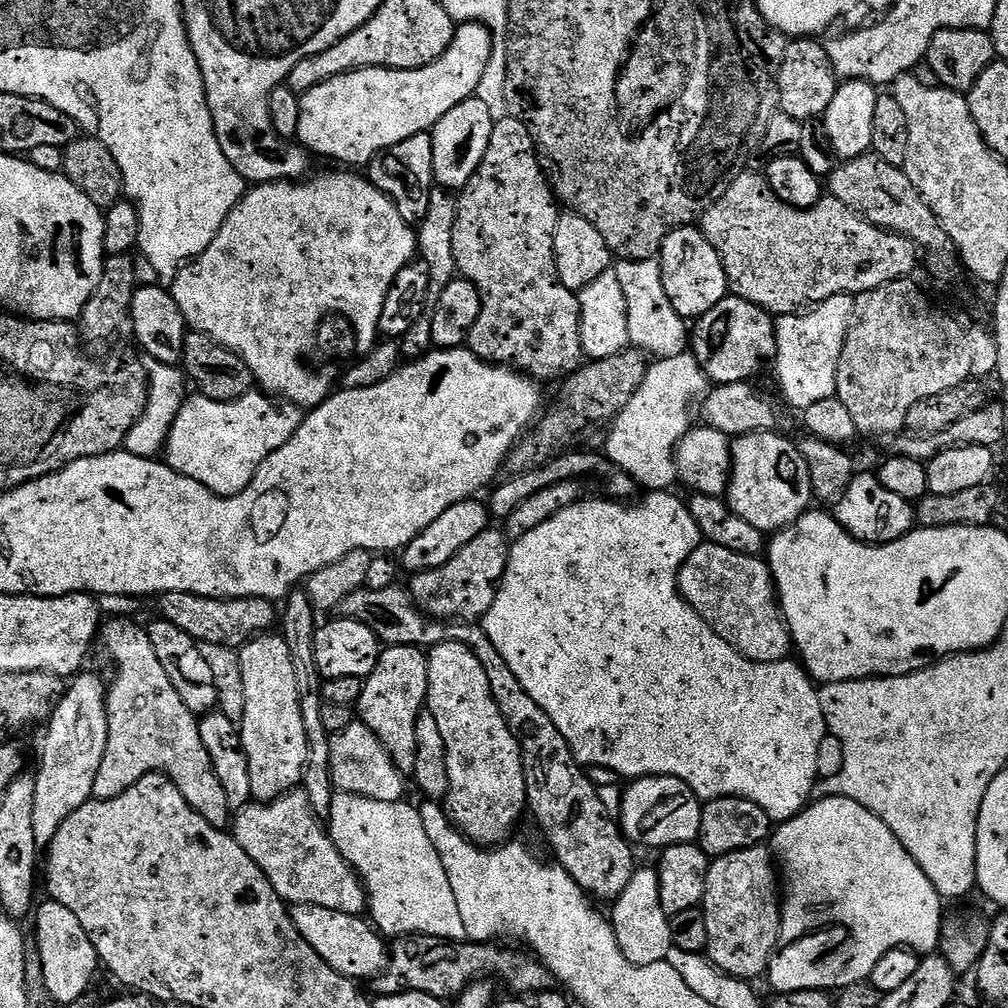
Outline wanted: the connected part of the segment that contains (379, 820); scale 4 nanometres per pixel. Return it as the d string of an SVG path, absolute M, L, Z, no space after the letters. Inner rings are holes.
M341 792L333 799L332 814L326 827L344 861L364 883L368 894L366 908L369 913L372 911L371 923L385 937L437 936L443 940L464 940L466 926L462 926L458 902L454 899L454 890L450 890L450 878L446 878L442 858L438 858L438 850L434 850L430 838L426 838L426 826L422 826L419 807L408 803L378 802L374 798L361 800L354 794Z

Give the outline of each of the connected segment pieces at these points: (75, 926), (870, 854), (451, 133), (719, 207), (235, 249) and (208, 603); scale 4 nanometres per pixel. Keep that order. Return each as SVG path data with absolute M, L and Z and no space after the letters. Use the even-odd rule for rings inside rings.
M51 898L45 901L34 912L34 935L38 942L38 954L42 958L42 974L46 978L46 990L50 990L50 998L54 998L57 1005L67 1006L70 1002L89 995L91 988L88 987L101 963L94 950L94 942L90 942L86 930L82 930L82 922L78 922L78 918L74 918L74 914L70 914L70 910L66 910L66 906L58 901Z
M841 796L813 799L803 812L799 812L794 818L783 821L773 831L770 837L770 851L778 865L779 875L782 877L780 946L776 949L776 954L772 957L772 962L768 965L766 973L766 980L776 987L777 993L801 992L815 988L839 990L859 980L868 980L874 966L878 966L878 962L882 962L882 958L890 950L905 947L909 950L915 949L920 954L932 954L939 949L940 925L944 923L946 912L945 909L940 909L942 898L938 894L938 890L934 890L930 878L926 878L926 874L922 874L922 866L918 866L918 862L914 862L914 858L910 858L906 846L902 846L902 842L898 842L898 838L894 838L894 830L890 830L890 826L886 826L886 822L882 822L882 818L878 818L870 810L866 810L866 806Z
M470 99L454 106L450 114L446 114L432 127L431 137L434 146L435 183L449 190L463 190L474 178L482 158L486 154L486 146L490 146L490 134L494 121L490 118L490 110L478 99Z
M745 170L730 190L706 210L702 231L710 246L718 250L718 258L722 258L731 295L746 298L746 302L754 302L754 306L762 306L762 310L772 313L773 317L795 316L826 302L826 298L855 297L892 280L911 277L918 255L916 245L905 236L887 232L869 220L863 220L857 212L850 210L850 206L838 202L831 194L806 210L786 206L782 198L770 190L763 175L756 173L755 176L752 170Z
M352 170L340 171L344 172L324 172L321 176L312 174L299 182L277 180L275 184L257 184L251 190L245 191L240 203L234 206L234 210L226 218L222 230L218 230L214 242L210 242L210 246L201 256L197 256L195 260L185 264L180 273L176 275L176 279L170 284L174 302L178 302L178 310L182 310L182 318L187 322L189 329L206 334L210 338L214 338L214 342L229 348L231 352L237 352L246 362L246 366L250 366L253 381L267 395L294 404L301 410L317 408L334 391L330 373L315 372L314 369L304 365L304 351L307 350L308 343L310 345L313 343L316 329L333 314L344 316L354 326L356 347L361 353L376 347L378 337L381 335L379 319L386 303L387 294L390 292L397 274L415 261L418 256L416 232L413 225L408 224L406 218L402 218L402 214L398 214L398 206L394 206L394 202L389 196L382 194L382 190L375 188L372 181L363 175L355 176L352 173L355 171Z
M165 592L159 597L159 619L174 622L178 630L186 630L190 638L200 641L201 644L226 646L227 648L241 649L254 636L268 634L273 631L272 623L277 623L278 608L271 600L262 598L238 598L237 600L215 600L194 594L181 592Z

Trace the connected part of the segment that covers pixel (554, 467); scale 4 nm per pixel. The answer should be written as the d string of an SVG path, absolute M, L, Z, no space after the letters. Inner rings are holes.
M569 450L565 452L564 455L557 456L555 460L551 460L546 466L542 466L538 470L530 470L530 474L518 474L517 476L508 476L501 479L491 489L491 492L493 491L492 497L487 497L486 503L489 513L495 519L497 516L500 522L507 521L508 516L514 514L514 510L518 510L518 506L522 506L522 502L527 502L530 499L530 494L538 494L538 490L546 490L546 486L554 486L558 482L566 482L567 480L583 481L585 479L584 476L597 476L604 483L607 490L605 493L618 502L624 502L635 497L633 495L638 492L638 485L633 482L633 479L628 474L611 464L607 456L599 451L596 451L597 453L576 451Z

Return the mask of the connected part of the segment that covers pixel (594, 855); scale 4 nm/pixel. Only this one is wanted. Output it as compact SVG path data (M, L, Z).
M393 586L386 590L370 590L369 588L359 588L346 602L342 602L338 612L341 617L362 622L362 626L370 626L374 634L379 638L381 645L393 648L394 646L414 646L431 650L437 648L439 644L446 642L458 642L464 644L482 662L482 670L486 670L486 678L490 678L490 686L494 698L498 702L498 710L502 710L502 718L510 726L514 738L518 738L518 746L522 750L522 766L526 774L526 798L528 799L527 811L532 812L534 819L540 823L540 828L544 831L544 836L552 846L555 854L555 861L561 868L566 870L583 891L595 899L608 900L614 902L626 890L630 884L633 874L637 869L637 862L634 862L635 849L633 845L624 838L623 829L619 823L614 822L608 808L604 805L601 789L591 784L589 773L577 762L572 753L572 748L562 738L558 726L550 722L550 714L526 694L522 682L514 678L514 673L510 671L509 664L502 658L502 653L494 647L494 642L484 632L483 627L476 622L445 622L436 620L428 616L421 608L412 601L412 593L407 587Z

